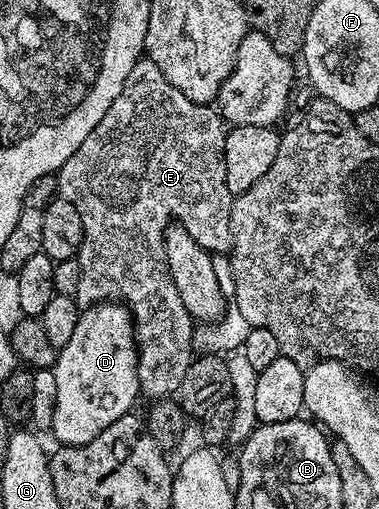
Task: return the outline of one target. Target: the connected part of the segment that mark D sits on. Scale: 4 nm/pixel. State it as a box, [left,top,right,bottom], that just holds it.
[51,302,141,446]

